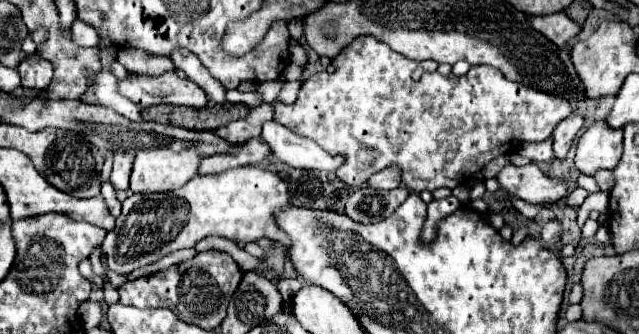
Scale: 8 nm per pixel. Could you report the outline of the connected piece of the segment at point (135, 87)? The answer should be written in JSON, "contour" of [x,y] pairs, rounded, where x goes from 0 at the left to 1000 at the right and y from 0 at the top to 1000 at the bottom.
{"contour":[[[271,210],[252,228],[202,222],[202,234],[186,240],[189,281],[221,329],[246,311],[274,311],[274,317],[321,317],[321,275],[299,240],[280,234]]]}

